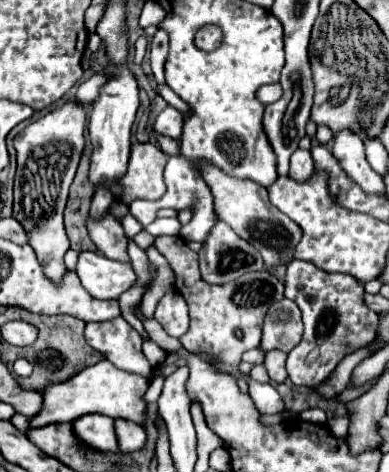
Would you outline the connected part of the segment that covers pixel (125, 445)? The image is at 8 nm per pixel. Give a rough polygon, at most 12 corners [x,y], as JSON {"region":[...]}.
{"region":[[115,420],[121,452],[135,452],[147,440],[139,424]]}

